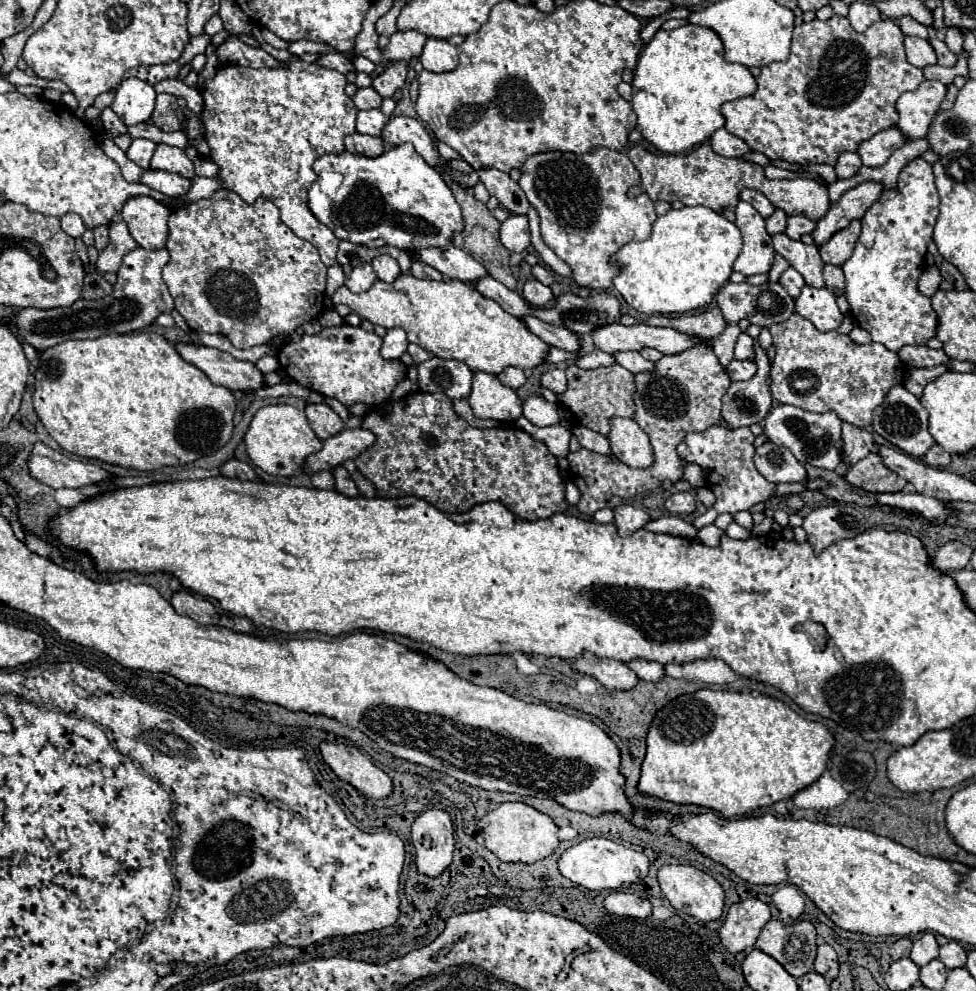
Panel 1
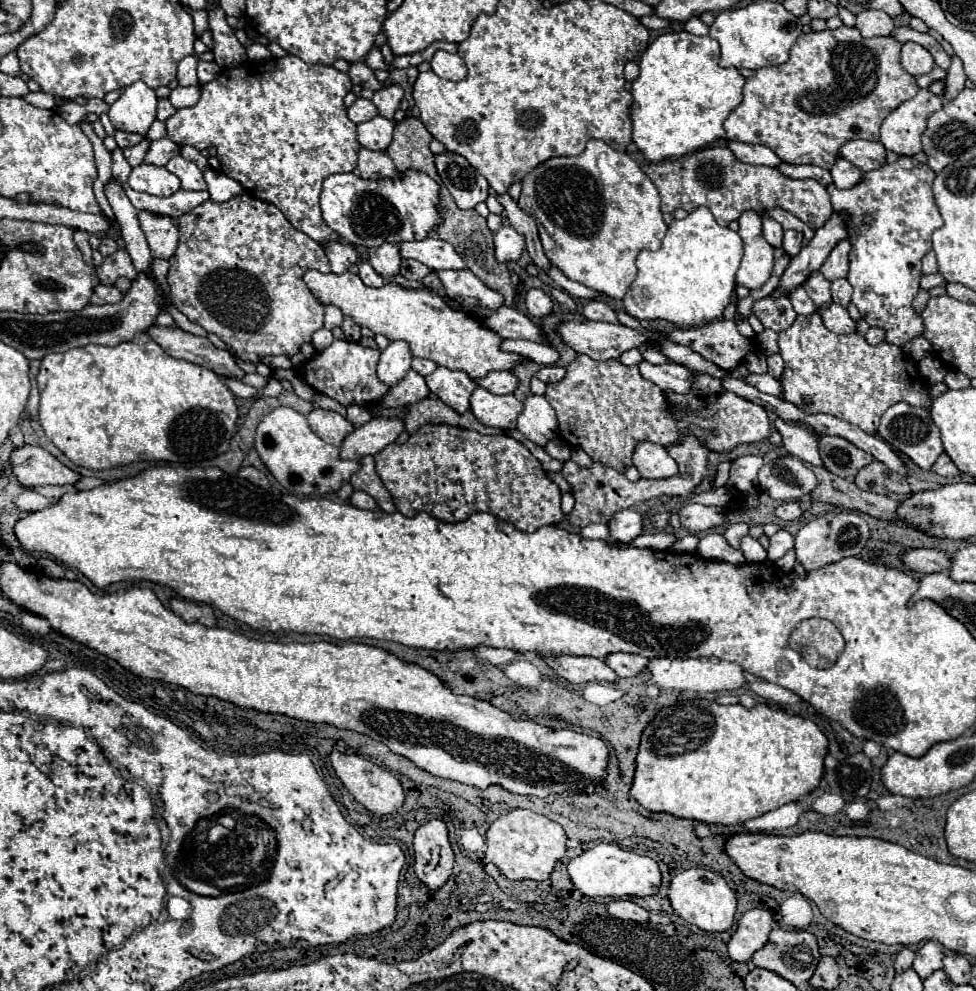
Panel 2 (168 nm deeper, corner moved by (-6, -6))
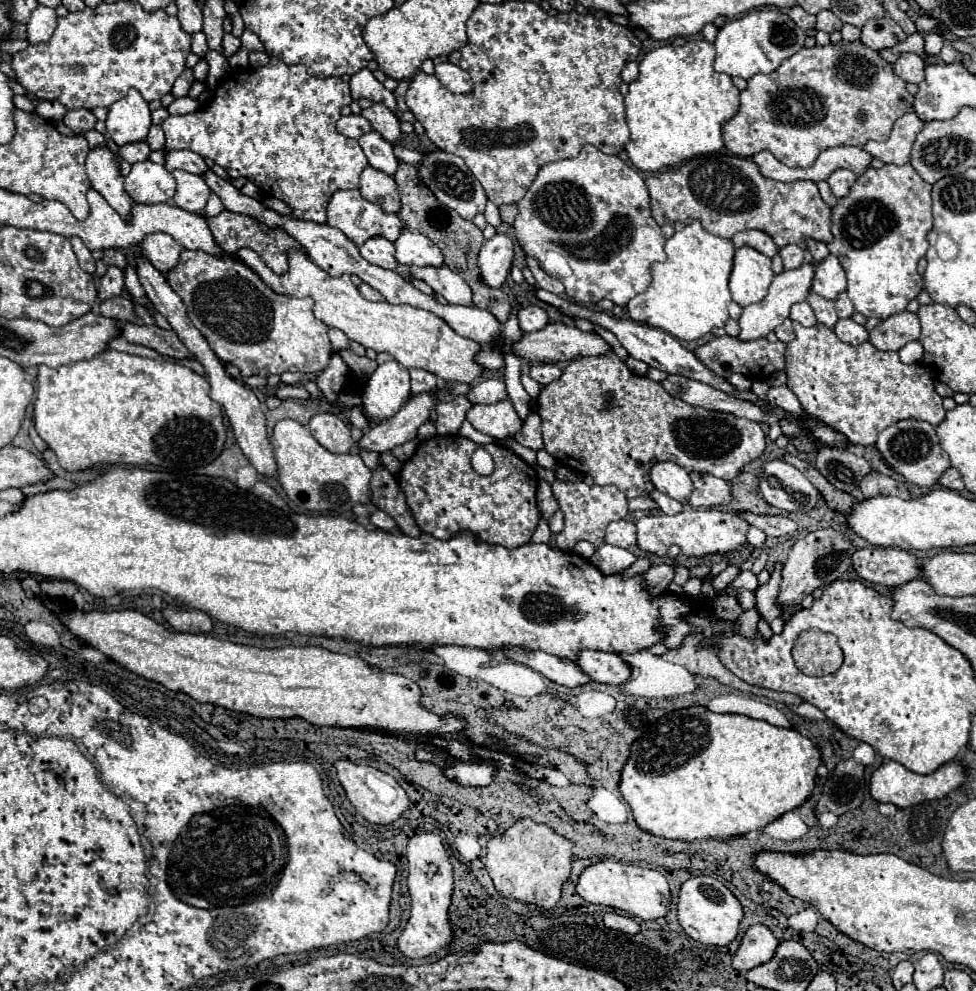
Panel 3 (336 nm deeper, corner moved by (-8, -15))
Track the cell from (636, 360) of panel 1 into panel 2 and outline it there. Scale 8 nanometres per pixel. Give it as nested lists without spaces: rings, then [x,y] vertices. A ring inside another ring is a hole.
[[[641,362],[639,364],[641,376],[655,382],[663,392],[665,390],[673,390],[677,394],[687,394],[691,390],[693,384],[693,372],[685,366],[677,366],[677,364],[661,364],[661,366],[653,366],[649,362]]]

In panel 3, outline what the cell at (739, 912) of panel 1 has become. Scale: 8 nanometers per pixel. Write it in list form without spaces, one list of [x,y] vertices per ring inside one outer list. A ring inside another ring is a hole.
[[[751,925],[747,929],[747,933],[741,939],[741,945],[737,949],[737,953],[733,955],[733,969],[747,973],[749,969],[767,963],[775,949],[777,949],[779,941],[775,939],[775,935],[771,933],[769,927],[765,925]]]

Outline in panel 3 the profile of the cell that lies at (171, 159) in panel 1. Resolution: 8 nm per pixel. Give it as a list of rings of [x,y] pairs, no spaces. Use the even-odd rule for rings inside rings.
[[[175,169],[173,177],[177,181],[177,193],[173,197],[173,203],[189,213],[201,213],[211,195],[205,179],[201,175],[193,175],[181,169]]]

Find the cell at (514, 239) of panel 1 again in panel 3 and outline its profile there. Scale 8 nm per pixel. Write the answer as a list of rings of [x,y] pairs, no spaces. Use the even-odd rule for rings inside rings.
[[[497,233],[493,239],[485,241],[485,245],[479,251],[479,269],[485,283],[491,287],[501,287],[509,275],[513,257],[515,249],[511,237]]]

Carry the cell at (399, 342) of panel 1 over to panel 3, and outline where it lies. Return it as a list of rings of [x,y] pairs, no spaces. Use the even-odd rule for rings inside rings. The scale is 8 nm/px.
[[[395,359],[373,371],[363,389],[363,411],[369,425],[393,417],[409,399],[409,373]]]

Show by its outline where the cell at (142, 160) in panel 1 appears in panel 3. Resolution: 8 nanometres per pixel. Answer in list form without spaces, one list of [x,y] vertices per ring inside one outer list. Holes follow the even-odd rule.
[[[165,151],[165,169],[167,171],[183,169],[189,173],[203,175],[207,171],[207,165],[205,165],[203,157],[199,157],[193,151]]]

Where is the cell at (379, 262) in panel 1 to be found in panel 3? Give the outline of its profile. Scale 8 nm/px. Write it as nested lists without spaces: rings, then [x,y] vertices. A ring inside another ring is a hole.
[[[375,237],[365,241],[359,247],[363,259],[367,259],[371,265],[383,267],[383,269],[397,269],[397,259],[395,259],[395,245],[383,237]]]

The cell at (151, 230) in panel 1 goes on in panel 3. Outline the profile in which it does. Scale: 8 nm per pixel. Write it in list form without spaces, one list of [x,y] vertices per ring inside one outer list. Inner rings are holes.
[[[151,233],[141,243],[143,255],[153,263],[153,267],[161,273],[167,273],[179,263],[179,253],[183,247],[167,233]]]

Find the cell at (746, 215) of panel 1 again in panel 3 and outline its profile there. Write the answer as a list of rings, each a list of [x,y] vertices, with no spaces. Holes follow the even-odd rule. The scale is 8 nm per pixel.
[[[739,247],[733,261],[729,289],[733,301],[741,307],[759,303],[767,295],[767,287],[773,281],[771,259],[753,247]]]

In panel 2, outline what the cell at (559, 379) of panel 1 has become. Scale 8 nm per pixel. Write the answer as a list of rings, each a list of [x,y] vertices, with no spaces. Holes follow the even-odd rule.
[[[543,366],[537,374],[535,374],[539,380],[543,380],[543,382],[559,382],[563,376],[565,376],[565,368],[561,368],[561,366]]]

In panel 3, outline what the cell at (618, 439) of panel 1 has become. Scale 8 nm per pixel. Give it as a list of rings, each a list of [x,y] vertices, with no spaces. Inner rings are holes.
[[[659,461],[659,463],[651,465],[649,479],[657,491],[661,491],[681,503],[685,503],[689,493],[693,491],[693,483],[691,483],[687,471],[671,461]]]

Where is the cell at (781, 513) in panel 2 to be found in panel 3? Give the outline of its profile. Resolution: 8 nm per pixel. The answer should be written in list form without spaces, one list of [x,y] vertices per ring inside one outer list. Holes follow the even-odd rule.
[[[737,511],[735,515],[739,515],[741,519],[745,519],[747,523],[759,527],[765,535],[769,537],[781,537],[781,535],[793,535],[797,531],[797,523],[791,517],[785,515],[755,515],[751,511]]]

